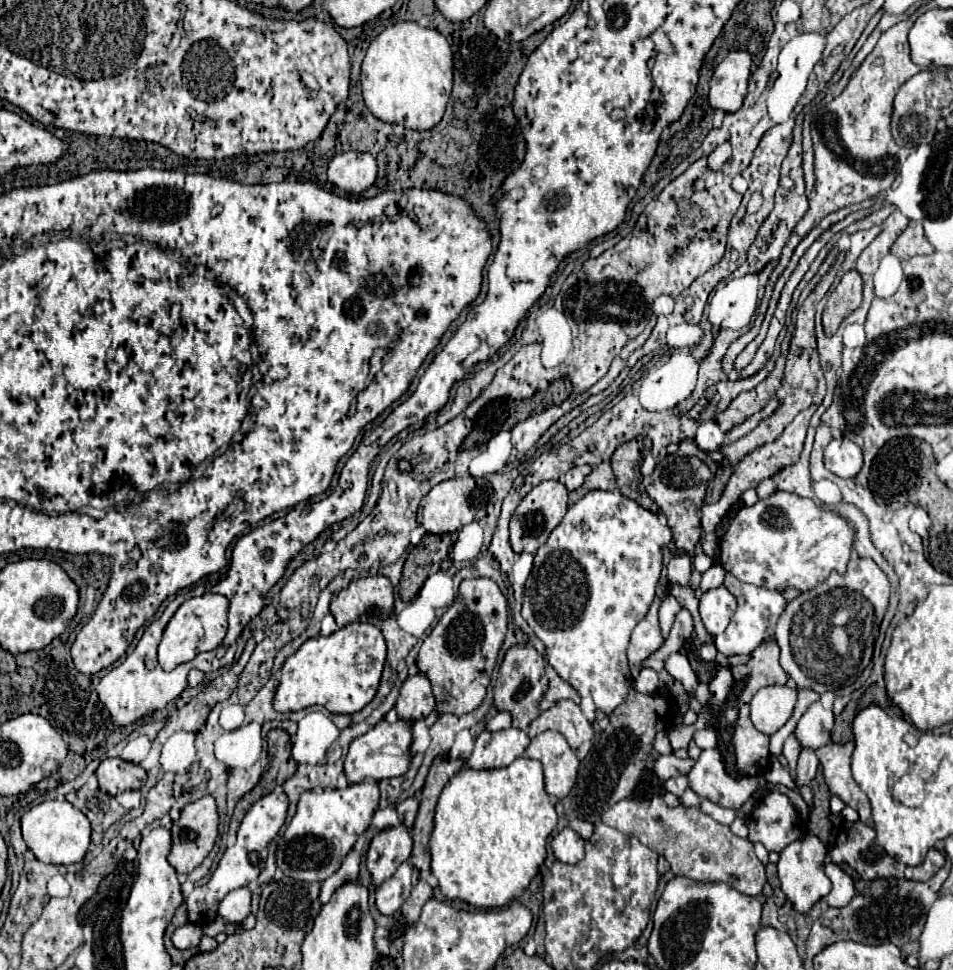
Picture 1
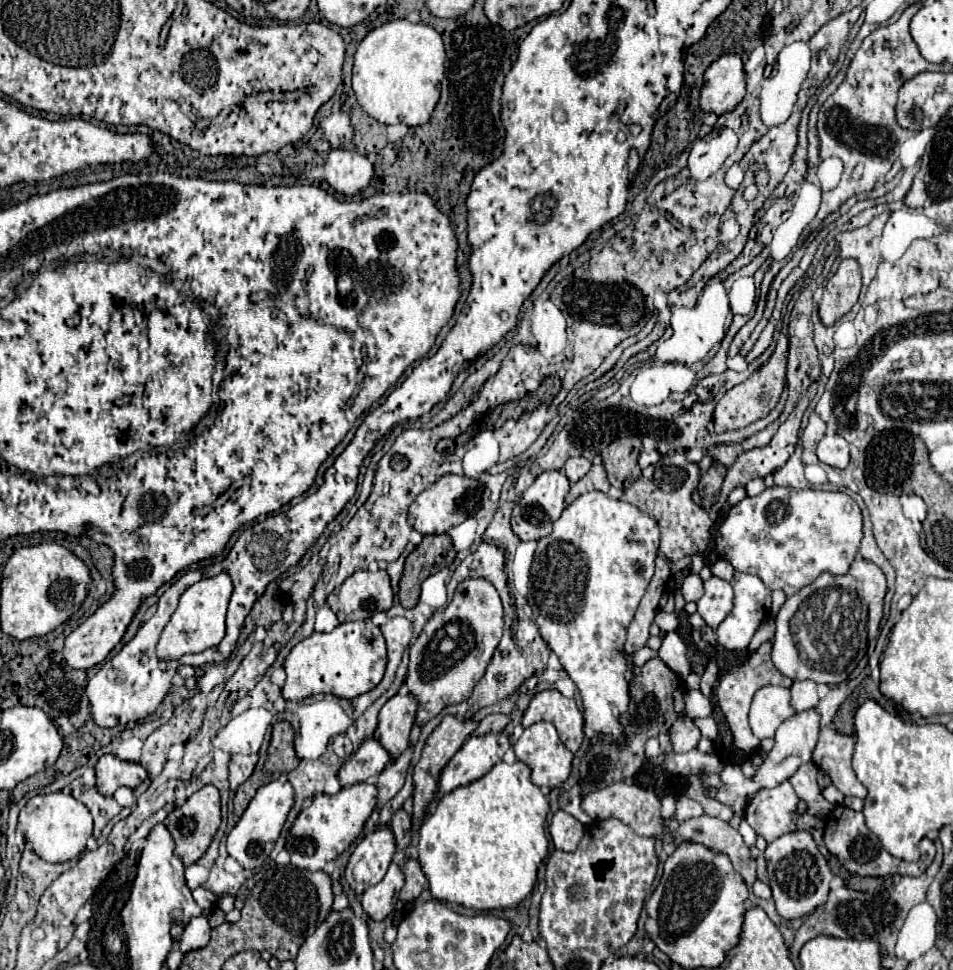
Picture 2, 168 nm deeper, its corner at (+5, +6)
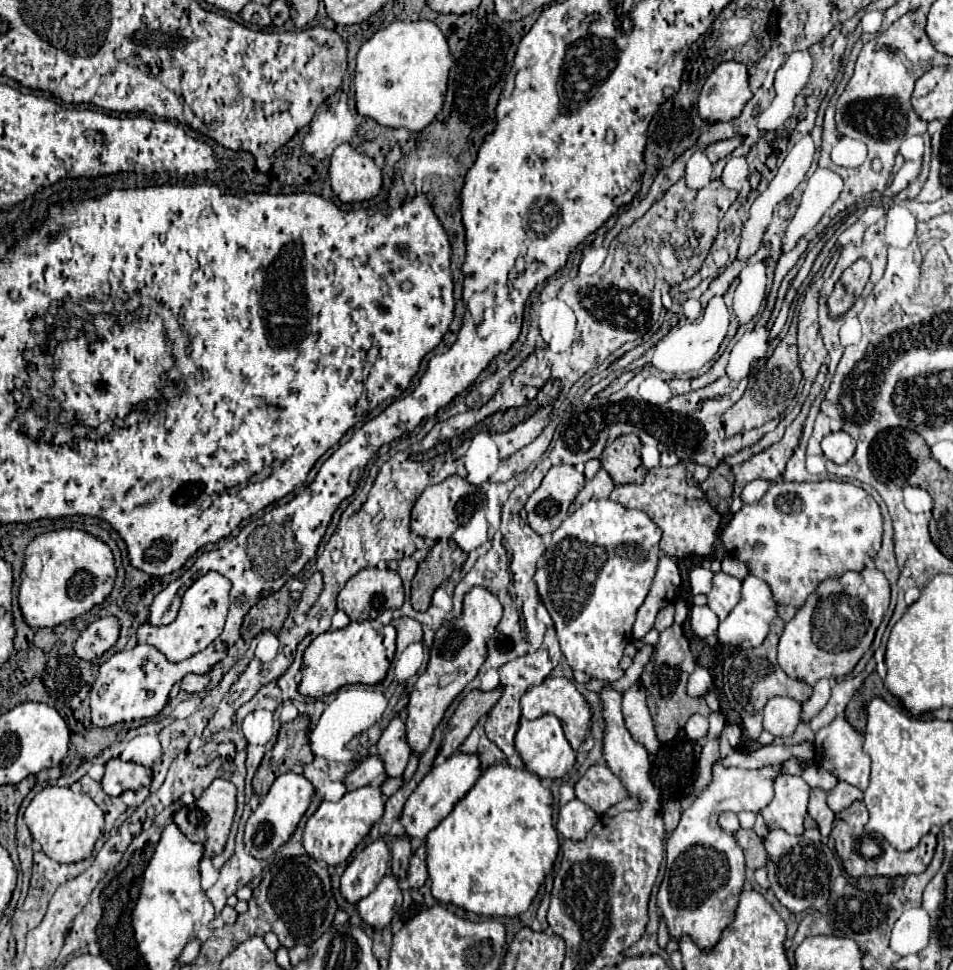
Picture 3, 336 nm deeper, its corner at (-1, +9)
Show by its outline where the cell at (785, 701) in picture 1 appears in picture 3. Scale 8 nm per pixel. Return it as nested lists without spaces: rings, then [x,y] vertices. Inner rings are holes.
[[[771,697],[763,709],[763,727],[775,737],[789,737],[799,725],[801,703],[791,697]]]

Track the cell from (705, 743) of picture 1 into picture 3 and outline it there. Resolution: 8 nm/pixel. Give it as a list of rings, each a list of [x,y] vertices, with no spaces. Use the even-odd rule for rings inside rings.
[[[791,757],[789,761],[785,761],[781,765],[769,765],[769,767],[761,767],[761,769],[737,769],[737,767],[725,769],[719,761],[713,763],[711,783],[697,795],[693,805],[681,813],[681,821],[679,821],[677,829],[667,839],[667,849],[665,849],[667,851],[667,873],[663,877],[659,893],[657,893],[657,909],[667,923],[667,931],[669,931],[671,939],[681,941],[681,937],[691,937],[699,949],[709,951],[721,939],[721,933],[733,923],[737,901],[739,901],[739,895],[745,885],[745,857],[743,857],[741,849],[733,849],[733,835],[725,833],[719,827],[719,823],[717,823],[719,813],[721,811],[759,813],[773,799],[773,783],[779,775],[801,775],[803,767],[811,767],[811,765],[815,765],[815,763],[809,761],[809,765],[801,765],[801,761],[797,761],[797,757]]]

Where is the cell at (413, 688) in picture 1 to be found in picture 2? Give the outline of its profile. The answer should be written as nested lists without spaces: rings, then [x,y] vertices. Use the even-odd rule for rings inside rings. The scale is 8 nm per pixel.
[[[401,690],[393,696],[379,712],[379,726],[377,726],[377,740],[395,760],[399,754],[405,752],[409,746],[409,732],[413,726],[413,718],[417,712],[415,698]]]

